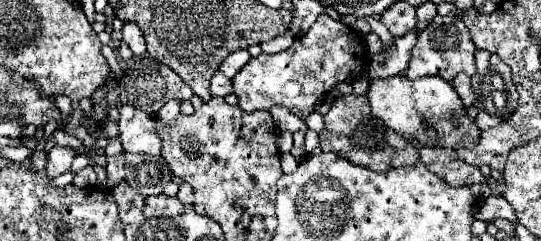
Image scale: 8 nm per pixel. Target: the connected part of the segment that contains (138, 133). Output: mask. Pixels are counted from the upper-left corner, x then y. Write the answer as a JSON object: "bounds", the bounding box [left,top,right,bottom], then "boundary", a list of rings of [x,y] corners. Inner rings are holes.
{"bounds":[119,105,161,153],"boundary":[[[123,105],[119,109],[119,137],[123,149],[129,153],[161,153],[161,141],[155,133],[155,117],[135,109],[133,105]]]}

